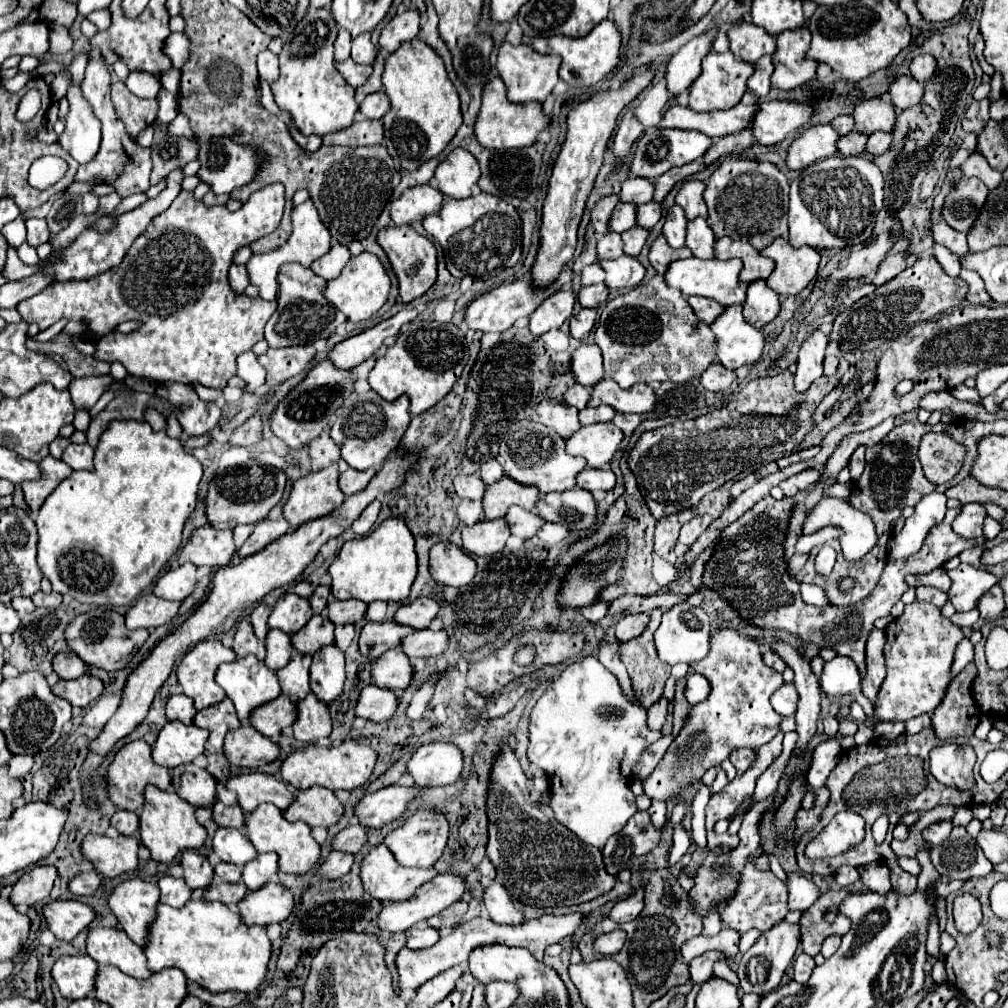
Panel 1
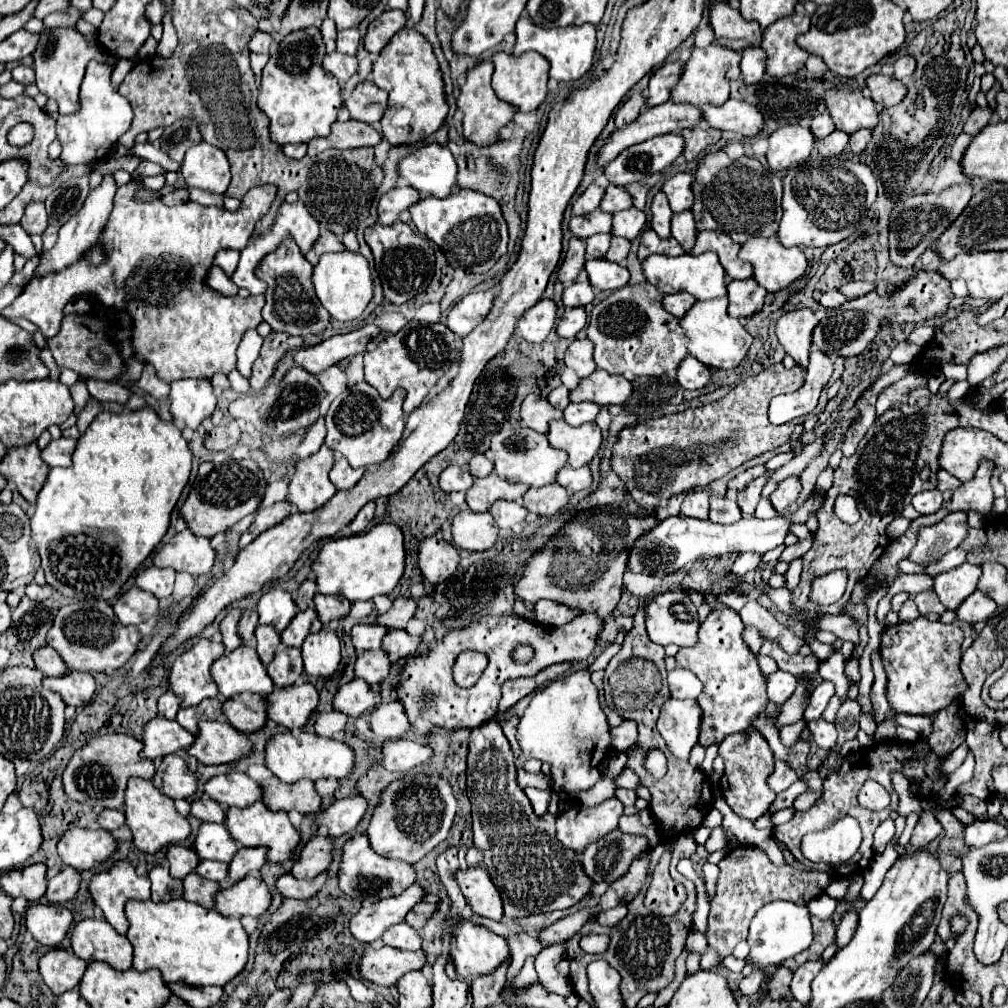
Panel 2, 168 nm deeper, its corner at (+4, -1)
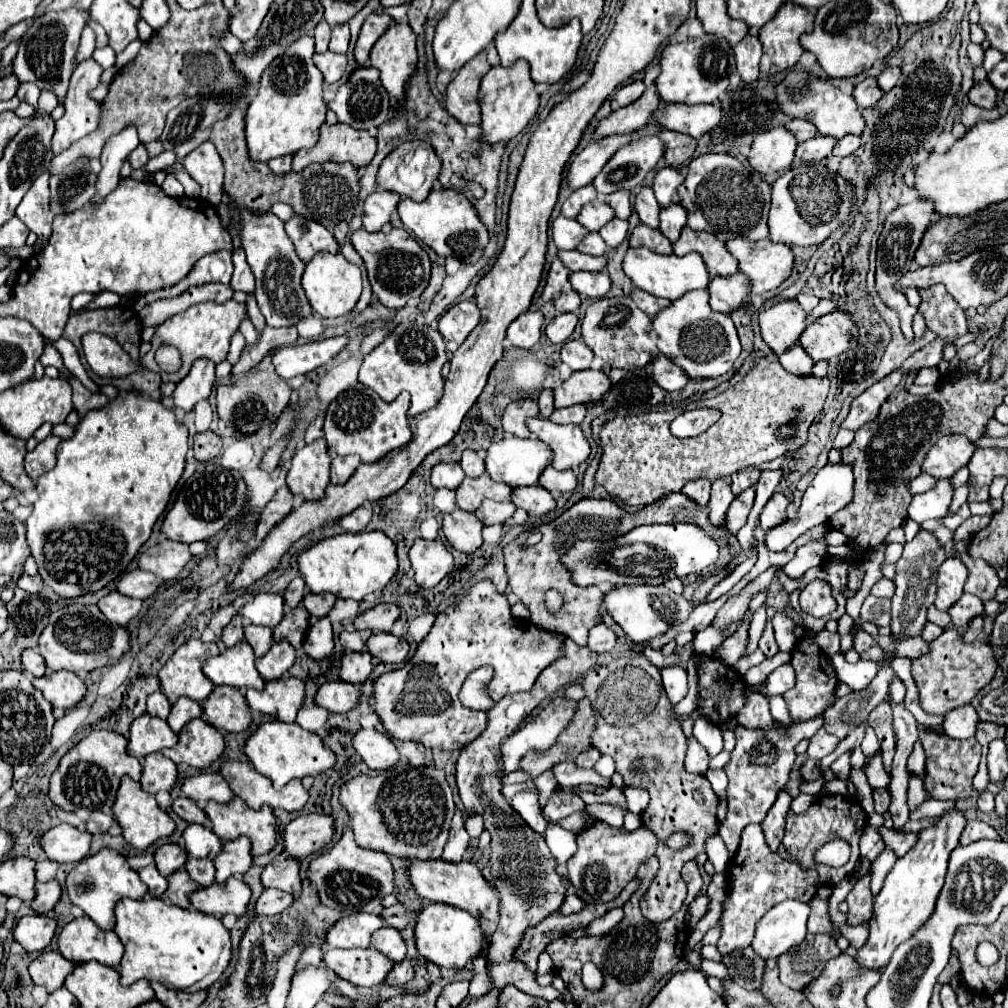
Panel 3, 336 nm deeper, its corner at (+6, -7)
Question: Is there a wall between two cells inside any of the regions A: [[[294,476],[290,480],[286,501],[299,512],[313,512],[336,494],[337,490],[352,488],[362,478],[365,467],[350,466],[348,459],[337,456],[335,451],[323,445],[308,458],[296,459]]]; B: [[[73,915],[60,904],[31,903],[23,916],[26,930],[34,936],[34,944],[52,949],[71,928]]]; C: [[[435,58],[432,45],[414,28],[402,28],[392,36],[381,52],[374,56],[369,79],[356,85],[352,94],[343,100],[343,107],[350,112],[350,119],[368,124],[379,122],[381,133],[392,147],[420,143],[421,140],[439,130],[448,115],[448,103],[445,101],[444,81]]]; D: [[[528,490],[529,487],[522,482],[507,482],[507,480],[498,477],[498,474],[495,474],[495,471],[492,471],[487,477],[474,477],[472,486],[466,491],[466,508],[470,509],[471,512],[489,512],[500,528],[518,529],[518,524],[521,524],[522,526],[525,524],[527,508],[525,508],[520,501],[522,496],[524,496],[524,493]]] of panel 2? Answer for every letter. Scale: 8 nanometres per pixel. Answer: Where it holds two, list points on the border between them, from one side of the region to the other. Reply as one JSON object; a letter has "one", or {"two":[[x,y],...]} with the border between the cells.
{"A":{"two":[[336,455],[328,476],[337,489]]},"B":"one","C":{"two":[[369,78],[388,94],[387,105],[379,121]]},"D":{"two":[[519,502],[503,498],[496,499],[488,507],[488,511]]}}

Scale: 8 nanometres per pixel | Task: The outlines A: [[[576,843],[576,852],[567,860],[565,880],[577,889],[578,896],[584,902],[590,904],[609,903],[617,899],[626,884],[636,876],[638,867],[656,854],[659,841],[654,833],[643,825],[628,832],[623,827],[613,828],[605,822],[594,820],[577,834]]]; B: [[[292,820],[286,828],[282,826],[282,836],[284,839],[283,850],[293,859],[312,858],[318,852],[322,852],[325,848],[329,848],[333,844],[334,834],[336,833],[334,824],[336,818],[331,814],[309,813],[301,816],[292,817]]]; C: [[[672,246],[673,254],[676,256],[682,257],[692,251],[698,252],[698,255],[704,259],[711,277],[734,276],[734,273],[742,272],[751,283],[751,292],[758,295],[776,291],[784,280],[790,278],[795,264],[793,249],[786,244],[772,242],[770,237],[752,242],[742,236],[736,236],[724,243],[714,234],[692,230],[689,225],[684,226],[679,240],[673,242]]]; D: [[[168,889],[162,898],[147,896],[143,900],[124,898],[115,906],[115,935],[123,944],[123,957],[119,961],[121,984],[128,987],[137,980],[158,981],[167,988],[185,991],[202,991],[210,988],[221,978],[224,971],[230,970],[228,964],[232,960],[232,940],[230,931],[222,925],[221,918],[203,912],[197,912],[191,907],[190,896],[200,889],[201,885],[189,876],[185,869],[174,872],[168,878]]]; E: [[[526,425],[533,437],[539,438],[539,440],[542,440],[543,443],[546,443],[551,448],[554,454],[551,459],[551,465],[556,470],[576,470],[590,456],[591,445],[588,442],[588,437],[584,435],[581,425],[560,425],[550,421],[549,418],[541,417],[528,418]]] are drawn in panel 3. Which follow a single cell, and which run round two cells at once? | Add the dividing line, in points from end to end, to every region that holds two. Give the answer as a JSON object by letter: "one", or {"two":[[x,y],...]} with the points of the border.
{"A":"one","B":"one","C":{"two":[[725,243],[727,251],[738,263],[739,270]]},"D":{"two":[[162,898],[181,907],[191,908]]},"E":"one"}

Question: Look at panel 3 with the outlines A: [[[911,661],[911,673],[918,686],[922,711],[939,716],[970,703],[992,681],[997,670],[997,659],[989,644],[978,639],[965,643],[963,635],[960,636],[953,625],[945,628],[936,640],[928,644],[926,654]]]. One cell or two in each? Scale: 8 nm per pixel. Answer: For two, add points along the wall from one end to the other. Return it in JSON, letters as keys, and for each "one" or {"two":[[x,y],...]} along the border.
{"A":"one"}

